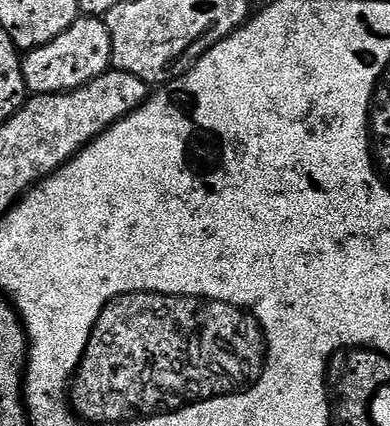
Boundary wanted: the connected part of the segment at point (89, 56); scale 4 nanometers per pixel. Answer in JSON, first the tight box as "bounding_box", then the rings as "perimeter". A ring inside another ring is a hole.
{"bounding_box":[22,16,112,95],"perimeter":[[[80,16],[76,22],[69,24],[69,28],[65,28],[65,32],[61,32],[61,36],[57,36],[57,40],[49,40],[49,44],[41,44],[22,55],[23,79],[32,95],[76,90],[112,69],[112,52],[109,28],[102,18]]]}

